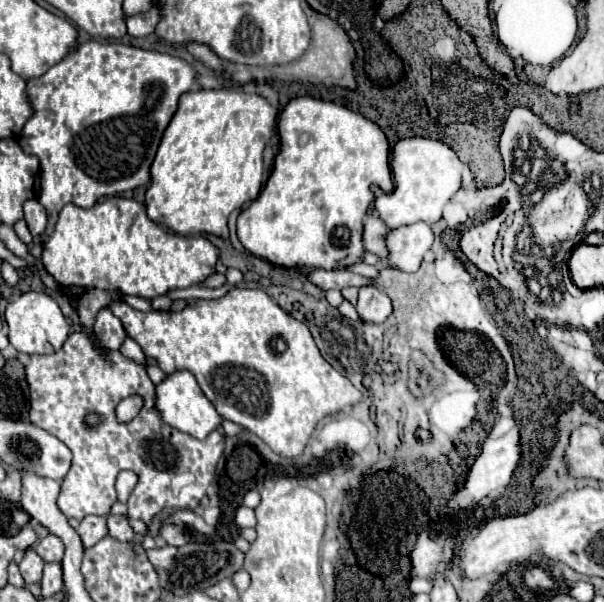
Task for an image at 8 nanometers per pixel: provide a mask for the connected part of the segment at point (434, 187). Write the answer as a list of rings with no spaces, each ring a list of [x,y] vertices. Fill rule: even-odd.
[[[424,137],[398,139],[392,147],[392,173],[396,181],[396,189],[390,193],[382,193],[374,199],[374,207],[380,213],[382,221],[394,229],[400,225],[412,225],[416,221],[436,223],[442,217],[442,207],[450,201],[450,197],[460,187],[462,163],[456,153],[436,141]]]

